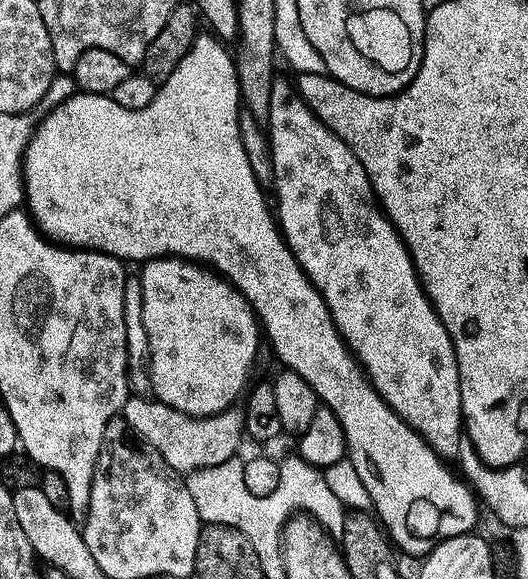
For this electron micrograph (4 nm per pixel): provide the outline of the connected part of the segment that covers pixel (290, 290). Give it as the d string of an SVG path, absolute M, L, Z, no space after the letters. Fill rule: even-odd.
M200 35L195 41L195 45L181 59L181 67L173 71L169 80L162 82L157 96L149 107L141 111L125 111L125 107L120 107L111 96L89 95L79 93L69 98L63 105L52 108L44 121L38 122L34 137L27 147L27 155L23 159L23 184L25 186L25 205L31 215L31 220L37 226L38 232L44 238L50 239L56 245L62 245L68 249L80 251L94 251L97 253L107 253L111 257L118 257L124 263L139 261L158 261L161 257L174 257L192 263L202 263L218 273L224 281L238 289L239 294L248 301L255 311L255 316L261 326L262 332L271 340L271 349L279 356L279 361L283 364L284 370L301 375L311 387L315 389L315 394L319 396L320 402L326 408L337 415L341 427L345 431L347 439L347 456L357 467L357 475L361 475L361 483L365 483L365 491L369 491L373 513L381 522L388 538L393 542L394 548L400 554L408 553L411 557L426 559L443 541L448 541L454 537L465 537L476 532L479 525L479 509L481 513L481 502L475 496L475 490L467 484L462 476L457 475L450 469L448 462L439 457L429 443L413 427L409 427L381 399L381 395L371 386L371 381L367 374L363 372L362 365L359 364L354 353L347 347L347 342L339 334L339 328L335 326L335 321L331 317L329 307L325 299L317 291L317 287L307 277L307 272L297 263L293 251L287 246L287 239L283 235L283 230L277 224L276 214L267 206L268 195L260 185L257 175L254 174L253 166L249 163L249 157L245 151L245 143L242 142L242 127L240 123L241 106L245 98L239 88L239 71L236 58L233 56L226 44L214 35Z

